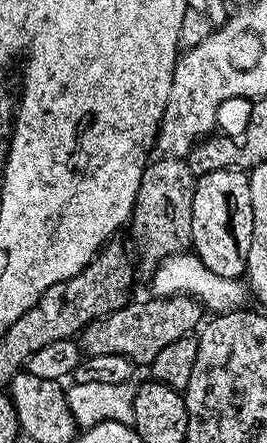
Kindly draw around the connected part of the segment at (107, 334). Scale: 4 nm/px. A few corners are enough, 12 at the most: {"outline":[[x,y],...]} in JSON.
{"outline":[[193,297],[128,303],[83,328],[86,356],[150,366],[200,328]]}

